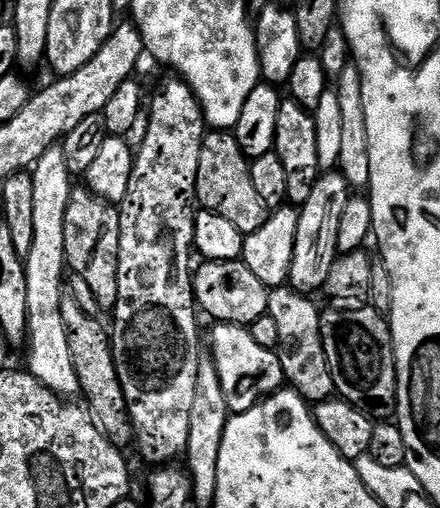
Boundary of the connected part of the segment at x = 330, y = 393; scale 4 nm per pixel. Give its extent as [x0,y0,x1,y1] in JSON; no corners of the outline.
[268,286,337,405]

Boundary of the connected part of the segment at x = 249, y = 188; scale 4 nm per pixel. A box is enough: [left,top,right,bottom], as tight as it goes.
[196,130,270,237]

